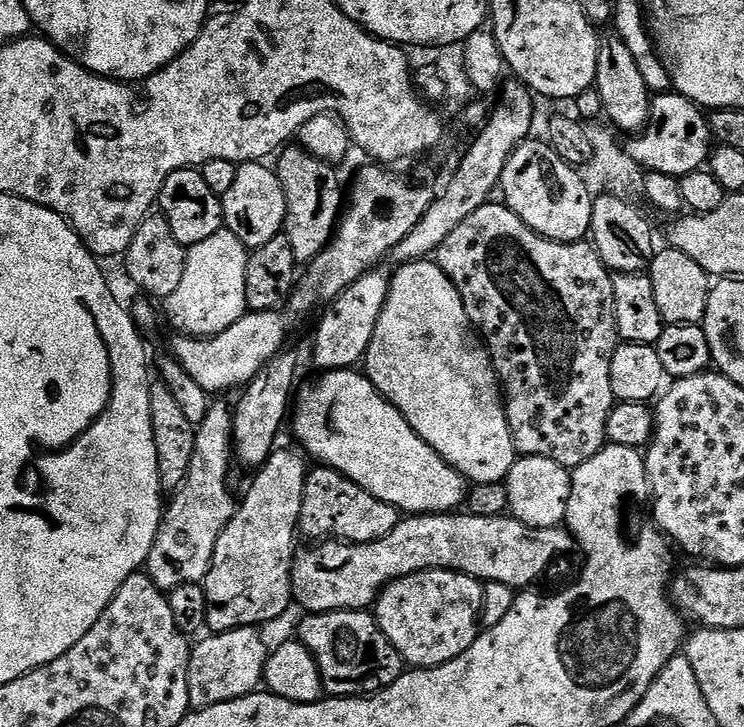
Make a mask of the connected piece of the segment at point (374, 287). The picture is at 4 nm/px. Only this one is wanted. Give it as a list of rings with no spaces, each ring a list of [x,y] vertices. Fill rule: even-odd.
[[[380,271],[367,272],[323,309],[324,317],[316,328],[316,341],[312,344],[312,360],[320,370],[352,368],[367,357],[370,338],[374,338],[374,326],[378,326],[382,306],[388,297],[390,276],[387,271]]]

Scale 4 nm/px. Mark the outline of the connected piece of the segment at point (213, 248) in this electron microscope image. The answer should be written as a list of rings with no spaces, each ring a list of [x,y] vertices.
[[[222,230],[218,234],[213,234],[211,238],[206,238],[206,242],[198,242],[187,249],[186,270],[182,270],[182,282],[178,285],[178,290],[170,294],[163,301],[162,308],[168,311],[168,320],[176,327],[177,333],[186,336],[216,336],[222,330],[234,326],[238,318],[242,318],[244,313],[249,311],[246,302],[246,266],[250,255],[249,249],[244,247],[243,242],[237,236],[227,230]]]

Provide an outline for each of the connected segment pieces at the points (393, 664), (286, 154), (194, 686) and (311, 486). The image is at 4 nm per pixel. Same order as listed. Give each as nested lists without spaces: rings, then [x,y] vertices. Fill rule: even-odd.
[[[363,609],[309,613],[296,636],[315,658],[325,693],[334,698],[372,695],[393,685],[406,671],[404,660],[382,634],[375,615]]]
[[[299,146],[285,147],[275,160],[274,171],[286,194],[282,234],[290,242],[290,250],[294,250],[294,258],[298,262],[310,262],[332,240],[346,204],[346,192],[340,189],[340,176],[336,173],[339,171]]]
[[[235,628],[229,632],[208,634],[204,638],[200,645],[192,648],[188,663],[190,705],[193,709],[218,706],[248,696],[261,687],[270,649],[263,644],[256,628]]]
[[[316,466],[309,471],[304,483],[304,497],[300,510],[299,531],[309,536],[309,541],[323,542],[329,538],[349,544],[369,544],[386,538],[402,518],[399,508],[390,506],[350,482],[333,468]]]

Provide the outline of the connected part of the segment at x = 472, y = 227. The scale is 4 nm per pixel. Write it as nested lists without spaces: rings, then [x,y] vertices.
[[[489,202],[482,205],[478,210],[474,210],[474,214],[470,214],[470,218],[466,218],[458,226],[454,226],[452,233],[436,249],[434,263],[448,275],[450,282],[454,282],[454,286],[464,303],[468,320],[473,329],[478,330],[488,353],[492,356],[496,377],[500,379],[502,385],[508,425],[512,431],[512,441],[517,453],[520,456],[550,458],[569,470],[574,470],[578,466],[582,466],[582,462],[594,458],[594,454],[602,451],[608,440],[608,419],[612,409],[618,403],[614,390],[610,386],[610,362],[614,358],[620,340],[620,335],[616,329],[613,273],[604,265],[602,258],[596,253],[596,249],[588,242],[559,244],[557,240],[548,240],[545,236],[540,236],[534,230],[530,230],[530,226],[526,226],[526,222],[522,222],[522,218],[518,218],[518,214],[511,212],[507,204]]]

